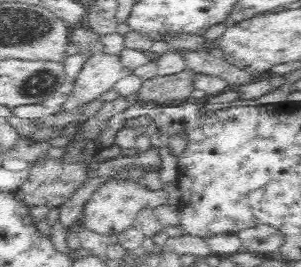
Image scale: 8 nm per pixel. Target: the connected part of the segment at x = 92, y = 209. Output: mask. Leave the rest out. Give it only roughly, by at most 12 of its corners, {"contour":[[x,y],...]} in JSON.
{"contour":[[110,180],[86,202],[80,224],[103,235],[132,227],[166,190]]}

